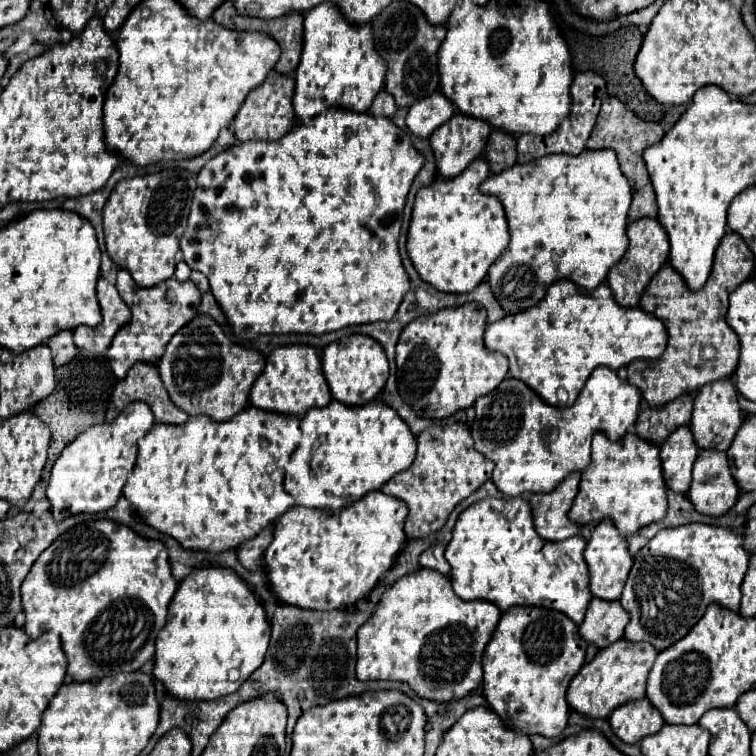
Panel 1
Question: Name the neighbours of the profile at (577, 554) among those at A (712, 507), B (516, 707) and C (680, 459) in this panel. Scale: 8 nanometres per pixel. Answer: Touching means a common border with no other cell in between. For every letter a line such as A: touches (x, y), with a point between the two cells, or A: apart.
A: apart
B: touches (544, 608)
C: apart

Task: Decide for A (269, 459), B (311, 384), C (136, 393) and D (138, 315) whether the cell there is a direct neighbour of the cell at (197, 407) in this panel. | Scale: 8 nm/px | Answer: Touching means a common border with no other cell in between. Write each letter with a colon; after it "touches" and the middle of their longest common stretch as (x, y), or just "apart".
A: touches (218, 421)
B: touches (255, 380)
C: touches (168, 395)
D: touches (172, 337)

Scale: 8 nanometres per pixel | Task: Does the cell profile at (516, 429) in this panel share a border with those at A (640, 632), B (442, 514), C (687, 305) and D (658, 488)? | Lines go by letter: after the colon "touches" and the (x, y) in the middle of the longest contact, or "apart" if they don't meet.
A: apart
B: touches (481, 453)
C: touches (636, 388)
D: touches (607, 437)

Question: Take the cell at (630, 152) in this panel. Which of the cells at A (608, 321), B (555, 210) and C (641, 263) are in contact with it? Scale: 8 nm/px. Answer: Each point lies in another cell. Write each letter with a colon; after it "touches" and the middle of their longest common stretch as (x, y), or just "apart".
A: apart
B: touches (621, 171)
C: touches (643, 217)

